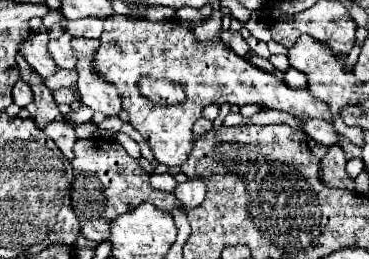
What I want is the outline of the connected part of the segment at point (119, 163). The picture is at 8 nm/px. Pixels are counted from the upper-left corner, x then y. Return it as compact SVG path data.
M77 139L75 143L75 159L71 161L73 167L73 183L71 183L71 205L81 223L81 235L89 241L101 243L107 241L111 235L111 221L119 215L135 209L141 203L151 203L161 211L183 209L181 201L175 193L165 193L153 189L149 183L149 173L145 173L137 159L129 157L127 151L113 139Z

